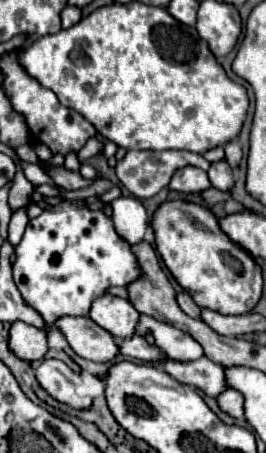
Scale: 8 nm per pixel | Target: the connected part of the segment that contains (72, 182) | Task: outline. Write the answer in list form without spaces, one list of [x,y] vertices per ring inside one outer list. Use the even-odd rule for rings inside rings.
[[[64,167],[54,169],[54,171],[48,171],[48,173],[56,181],[56,185],[60,185],[64,189],[86,189],[86,187],[90,187],[94,183],[94,181],[86,181],[80,173],[66,171]]]

